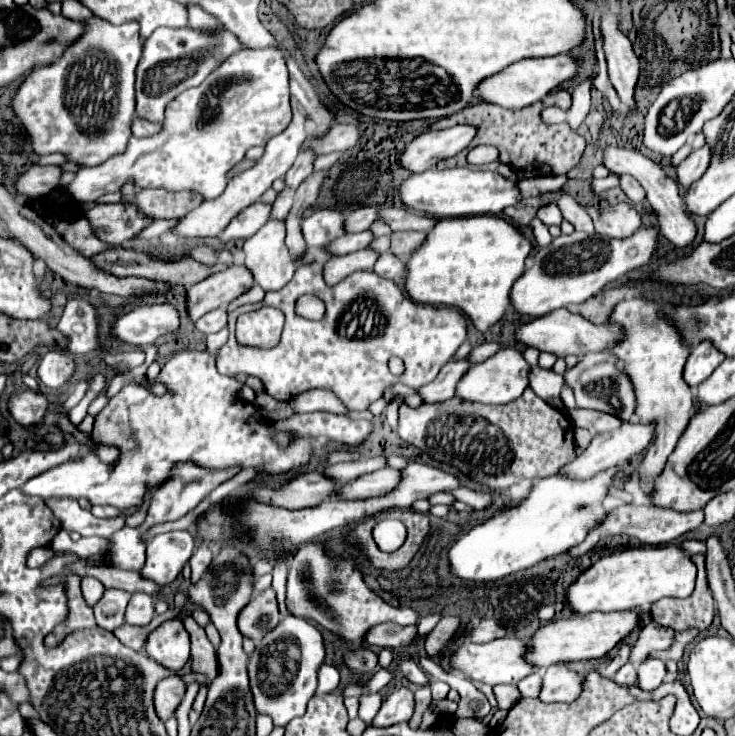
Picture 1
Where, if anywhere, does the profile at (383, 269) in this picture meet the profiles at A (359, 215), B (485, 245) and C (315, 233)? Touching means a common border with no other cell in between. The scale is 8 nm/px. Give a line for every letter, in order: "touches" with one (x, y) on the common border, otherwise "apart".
A: apart
B: touches (403, 274)
C: apart

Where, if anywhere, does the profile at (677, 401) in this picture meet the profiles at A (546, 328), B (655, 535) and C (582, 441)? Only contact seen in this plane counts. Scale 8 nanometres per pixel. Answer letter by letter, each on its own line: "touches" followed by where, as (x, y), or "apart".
A: touches (620, 331)
B: touches (642, 488)
C: apart

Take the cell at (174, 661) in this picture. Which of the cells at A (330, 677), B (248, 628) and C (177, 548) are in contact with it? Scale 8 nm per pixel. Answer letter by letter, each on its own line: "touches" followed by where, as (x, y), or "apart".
A: apart
B: apart
C: apart

